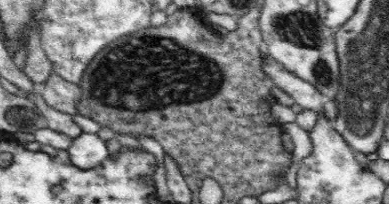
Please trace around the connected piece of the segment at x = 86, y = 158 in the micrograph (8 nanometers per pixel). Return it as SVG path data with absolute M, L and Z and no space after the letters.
M84 132L72 140L67 153L69 153L69 161L83 170L95 168L109 156L105 141L97 134Z

